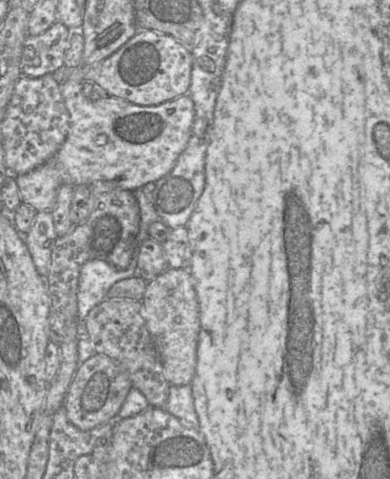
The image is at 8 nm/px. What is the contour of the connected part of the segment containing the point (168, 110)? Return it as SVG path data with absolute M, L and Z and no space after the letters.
M66 80L60 84L60 90L69 112L69 130L64 143L44 164L29 173L16 176L22 203L37 212L51 212L61 185L76 187L105 181L121 189L135 191L145 184L156 182L172 170L191 136L194 103L188 93L160 105L140 106L119 97L90 100L82 93L82 83L73 80Z

